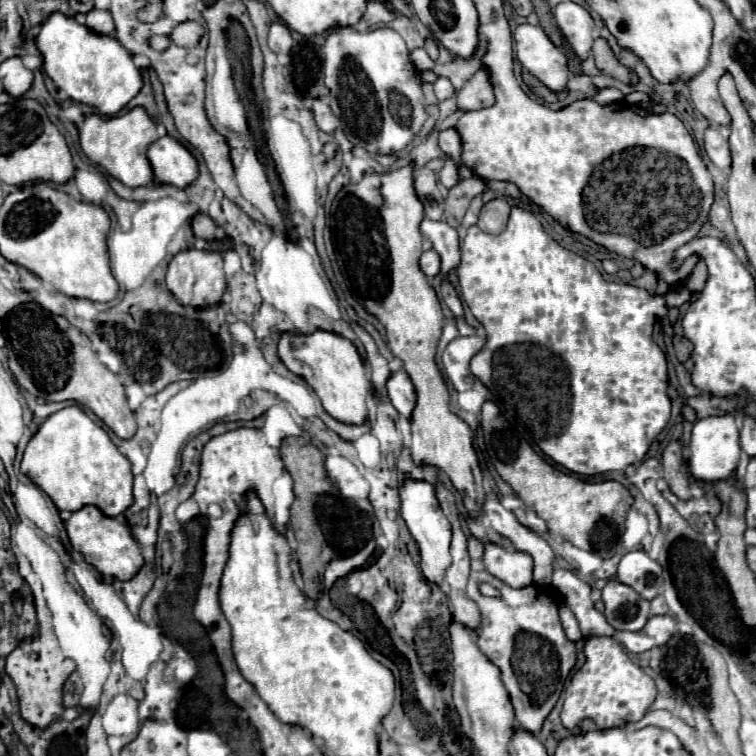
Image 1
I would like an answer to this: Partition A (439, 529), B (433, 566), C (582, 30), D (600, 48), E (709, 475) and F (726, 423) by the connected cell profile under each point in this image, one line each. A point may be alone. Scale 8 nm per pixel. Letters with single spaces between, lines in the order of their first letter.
A B
C
D
E F

